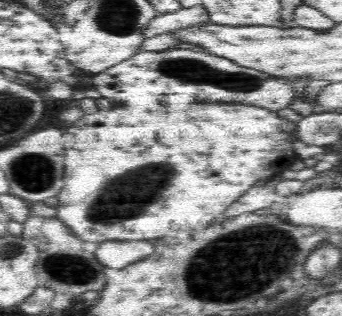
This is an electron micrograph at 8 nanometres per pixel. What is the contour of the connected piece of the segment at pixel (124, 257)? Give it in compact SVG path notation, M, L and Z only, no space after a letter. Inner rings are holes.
M104 242L93 248L98 262L108 268L126 268L150 254L154 254L154 246L150 242Z

